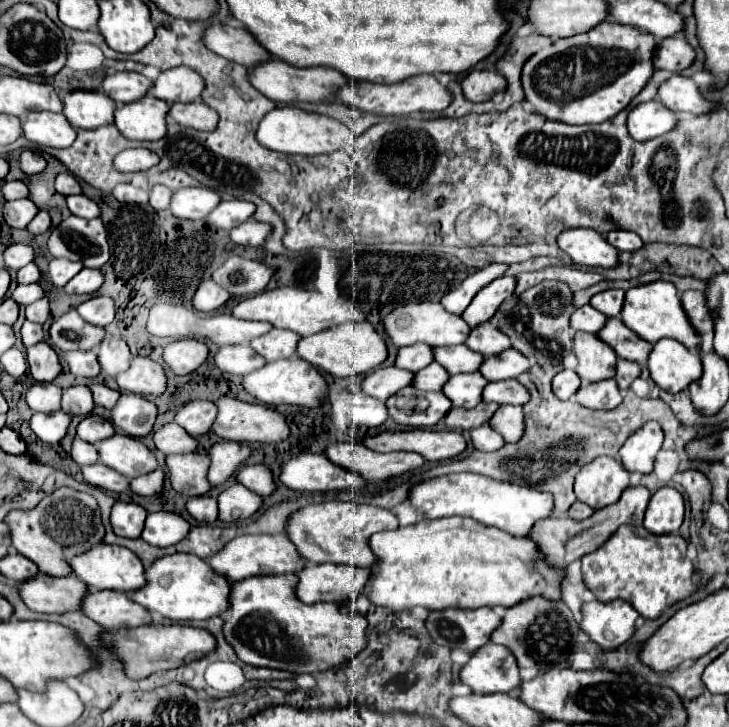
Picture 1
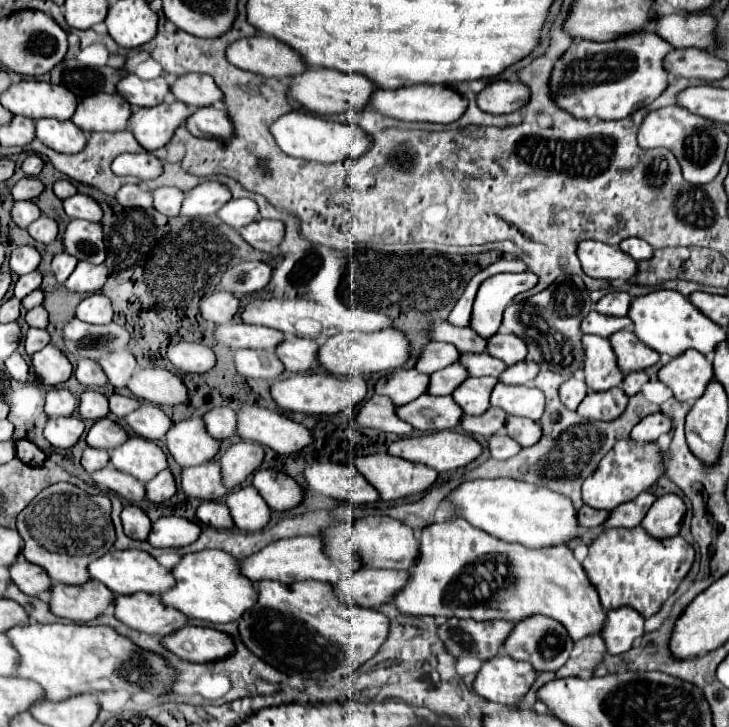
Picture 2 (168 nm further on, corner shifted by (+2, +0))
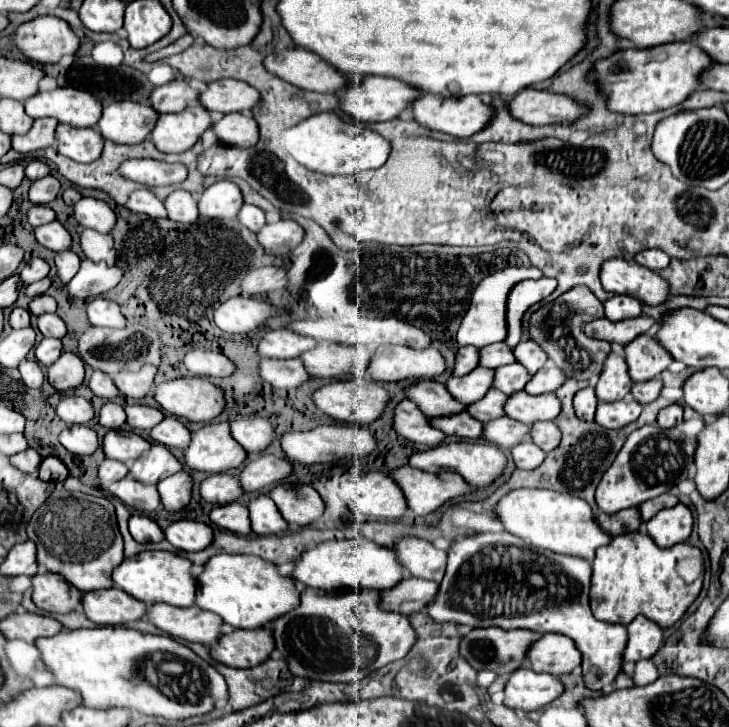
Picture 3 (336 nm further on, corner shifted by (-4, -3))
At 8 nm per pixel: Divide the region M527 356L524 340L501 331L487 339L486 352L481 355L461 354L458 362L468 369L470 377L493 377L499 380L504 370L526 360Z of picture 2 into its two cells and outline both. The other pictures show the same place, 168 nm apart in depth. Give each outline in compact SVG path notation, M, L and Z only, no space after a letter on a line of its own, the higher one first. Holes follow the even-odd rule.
M501 331L487 339L487 353L505 362L507 367L513 367L514 364L527 359L528 349L524 340Z
M487 351L481 355L461 354L458 362L468 369L470 377L493 377L499 380L502 372L508 368L505 362L490 356Z

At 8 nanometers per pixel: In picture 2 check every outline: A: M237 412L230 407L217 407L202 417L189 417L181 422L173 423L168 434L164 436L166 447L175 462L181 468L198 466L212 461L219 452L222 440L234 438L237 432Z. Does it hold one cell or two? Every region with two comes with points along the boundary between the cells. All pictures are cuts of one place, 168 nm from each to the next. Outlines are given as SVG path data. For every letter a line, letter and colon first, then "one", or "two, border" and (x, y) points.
A: two, border (202, 416), (206, 430), (220, 440)

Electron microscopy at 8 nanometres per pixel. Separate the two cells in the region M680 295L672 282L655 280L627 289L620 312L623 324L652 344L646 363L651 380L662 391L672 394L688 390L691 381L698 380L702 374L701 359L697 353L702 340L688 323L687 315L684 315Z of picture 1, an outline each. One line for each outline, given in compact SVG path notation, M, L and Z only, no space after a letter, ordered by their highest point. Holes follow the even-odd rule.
M662 279L629 288L625 291L620 319L627 328L652 345L663 338L673 338L682 342L689 350L697 352L702 340L688 323L687 315L684 315L680 295L672 282Z
M663 338L652 345L646 367L651 380L662 391L672 394L688 390L691 381L702 374L698 353L673 338Z

